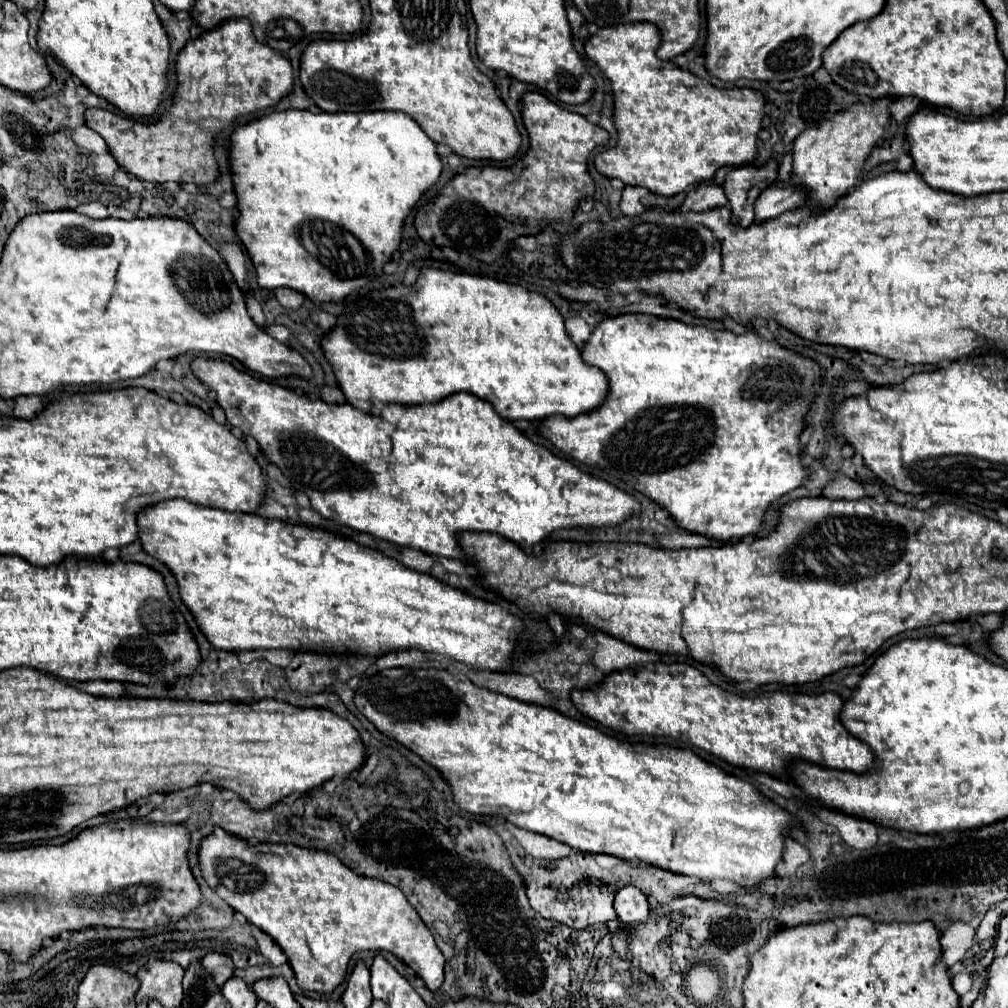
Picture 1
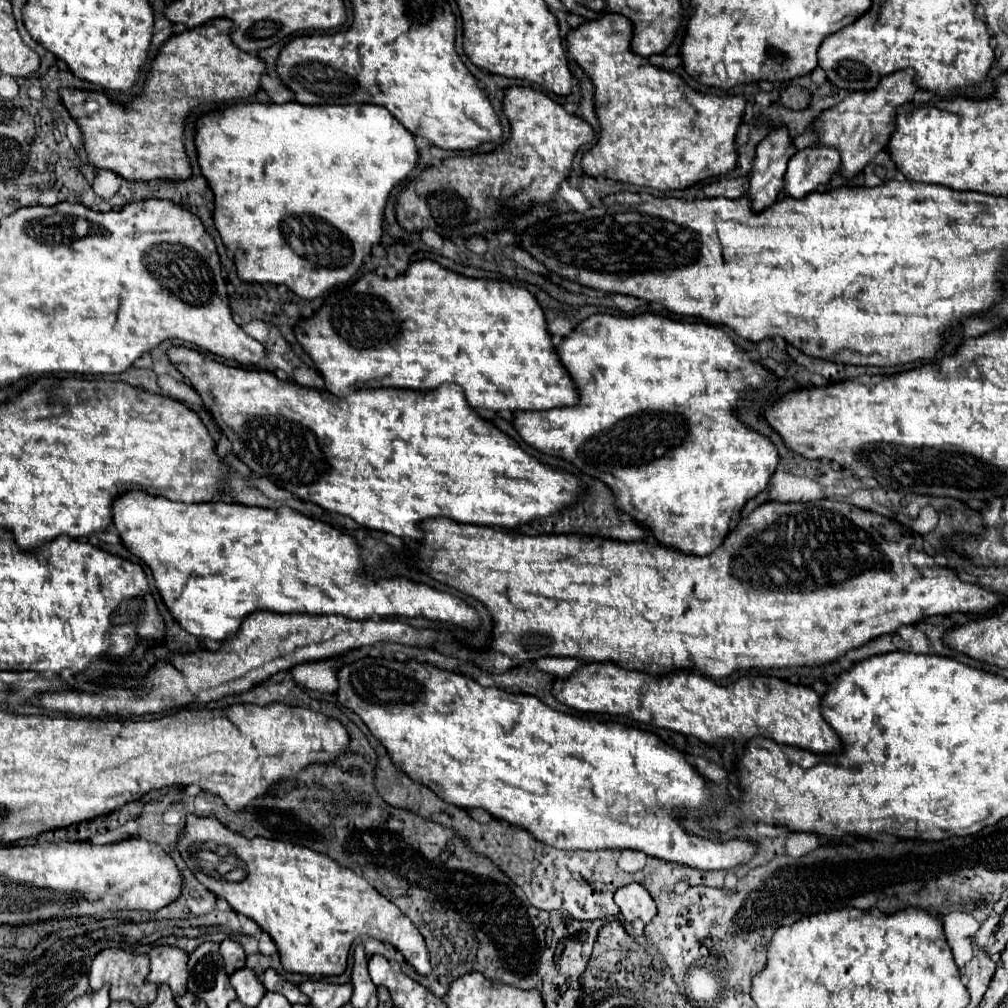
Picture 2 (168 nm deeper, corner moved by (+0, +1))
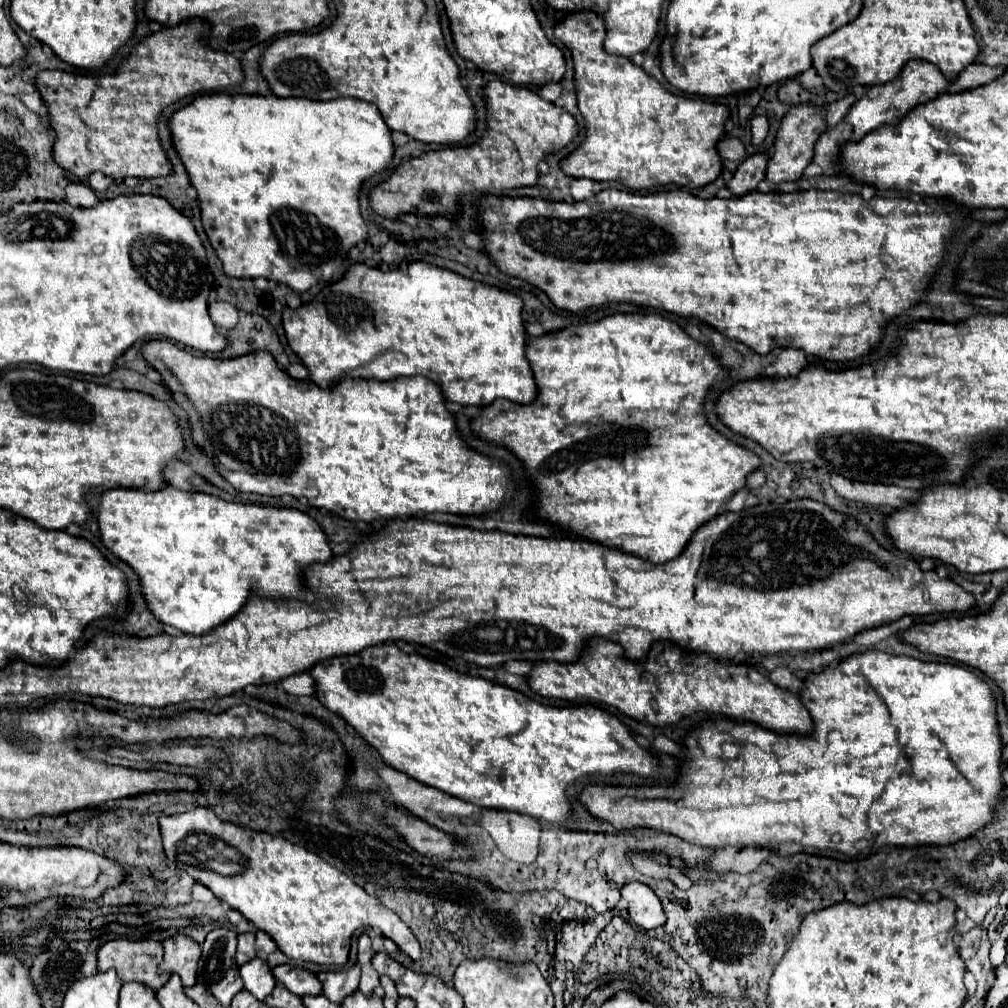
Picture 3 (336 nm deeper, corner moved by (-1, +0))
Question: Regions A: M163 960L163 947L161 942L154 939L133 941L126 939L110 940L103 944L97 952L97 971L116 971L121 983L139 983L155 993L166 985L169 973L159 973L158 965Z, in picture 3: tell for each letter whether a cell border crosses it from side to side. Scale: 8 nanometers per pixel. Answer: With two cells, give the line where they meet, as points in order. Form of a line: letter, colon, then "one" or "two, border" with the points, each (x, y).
A: one

